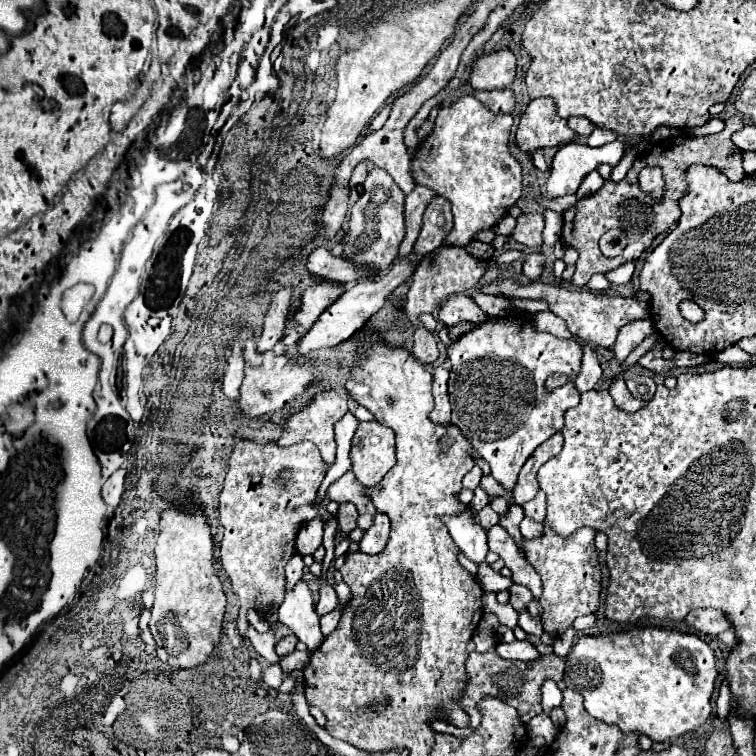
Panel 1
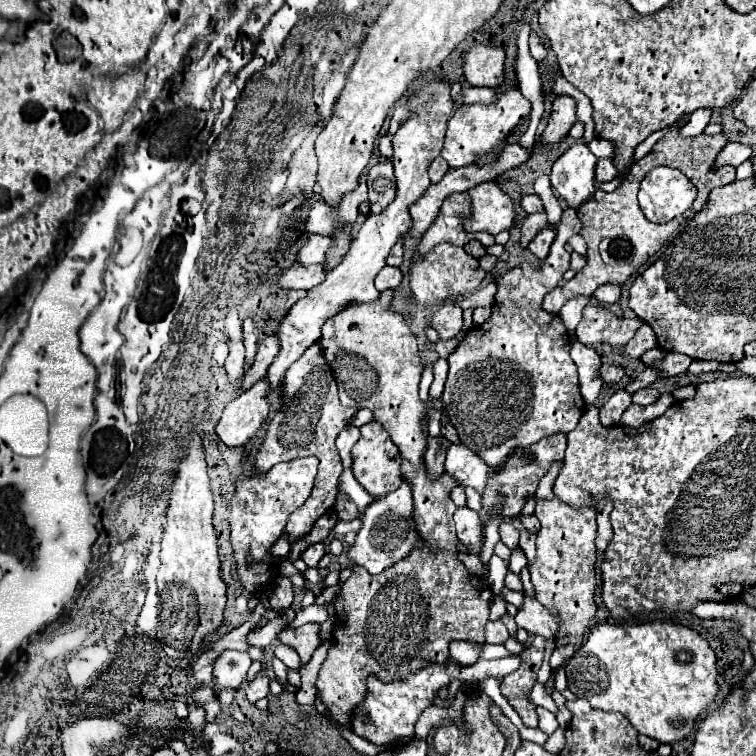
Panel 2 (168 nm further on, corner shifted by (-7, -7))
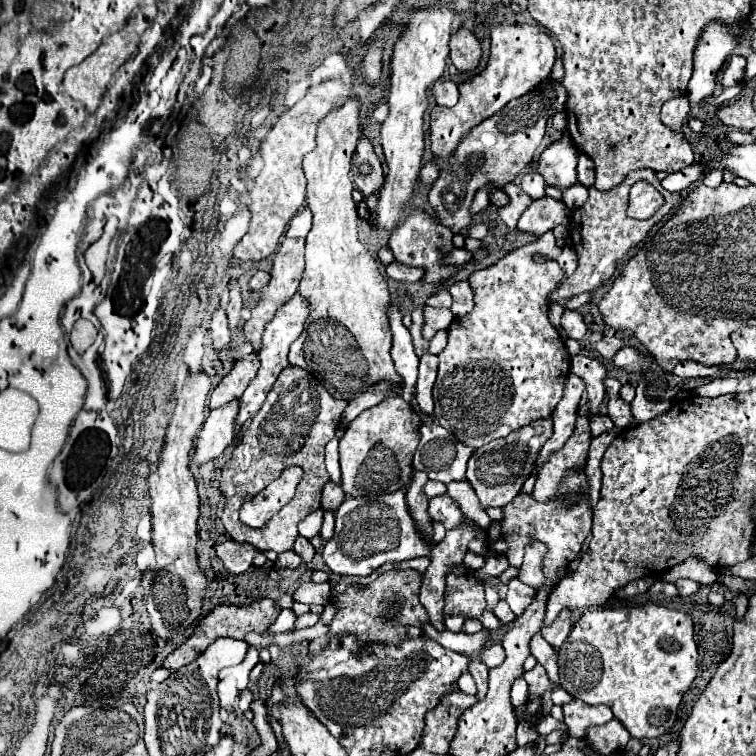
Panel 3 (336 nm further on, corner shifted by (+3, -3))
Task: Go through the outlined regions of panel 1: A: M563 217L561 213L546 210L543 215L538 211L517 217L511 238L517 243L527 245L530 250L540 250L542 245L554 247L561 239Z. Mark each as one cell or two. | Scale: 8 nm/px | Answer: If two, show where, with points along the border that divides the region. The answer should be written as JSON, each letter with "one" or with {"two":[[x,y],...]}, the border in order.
{"A":{"two":[[543,215],[542,230],[543,244]]}}

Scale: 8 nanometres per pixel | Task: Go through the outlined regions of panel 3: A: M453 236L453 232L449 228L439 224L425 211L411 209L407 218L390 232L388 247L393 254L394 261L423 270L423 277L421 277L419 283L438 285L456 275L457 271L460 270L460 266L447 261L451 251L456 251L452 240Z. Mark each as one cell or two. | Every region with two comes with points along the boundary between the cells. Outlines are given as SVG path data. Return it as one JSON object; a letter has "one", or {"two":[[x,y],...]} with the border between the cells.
{"A":"one"}

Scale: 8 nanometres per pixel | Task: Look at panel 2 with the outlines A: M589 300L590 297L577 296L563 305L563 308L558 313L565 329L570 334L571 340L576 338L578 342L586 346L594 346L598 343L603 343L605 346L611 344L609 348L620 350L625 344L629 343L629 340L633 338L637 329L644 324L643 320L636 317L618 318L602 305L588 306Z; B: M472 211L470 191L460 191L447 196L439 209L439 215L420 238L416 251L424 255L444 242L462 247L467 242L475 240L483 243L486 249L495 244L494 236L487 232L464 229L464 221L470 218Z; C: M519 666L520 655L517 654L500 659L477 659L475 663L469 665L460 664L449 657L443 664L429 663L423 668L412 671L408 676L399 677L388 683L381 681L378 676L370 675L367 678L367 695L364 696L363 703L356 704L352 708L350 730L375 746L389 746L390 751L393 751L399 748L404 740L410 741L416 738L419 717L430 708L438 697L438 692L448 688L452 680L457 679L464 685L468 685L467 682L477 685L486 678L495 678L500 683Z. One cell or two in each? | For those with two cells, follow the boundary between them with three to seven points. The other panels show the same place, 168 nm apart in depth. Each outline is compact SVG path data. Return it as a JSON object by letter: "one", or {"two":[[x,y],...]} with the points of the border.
{"A":{"two":[[587,304],[581,311],[579,320],[575,325],[575,337]]},"B":"one","C":"one"}

